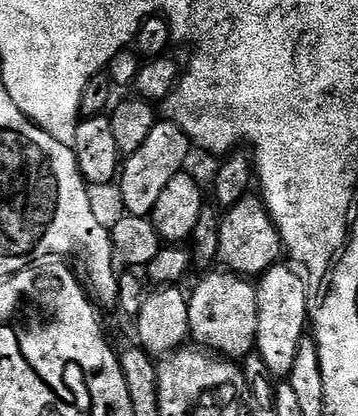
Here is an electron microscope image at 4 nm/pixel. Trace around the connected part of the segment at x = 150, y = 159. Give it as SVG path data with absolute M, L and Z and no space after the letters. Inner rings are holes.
M169 120L155 121L152 132L136 152L125 155L120 166L120 183L122 182L122 206L131 218L150 218L156 208L156 200L164 193L168 180L183 173L186 157L192 151L192 143L186 133Z

